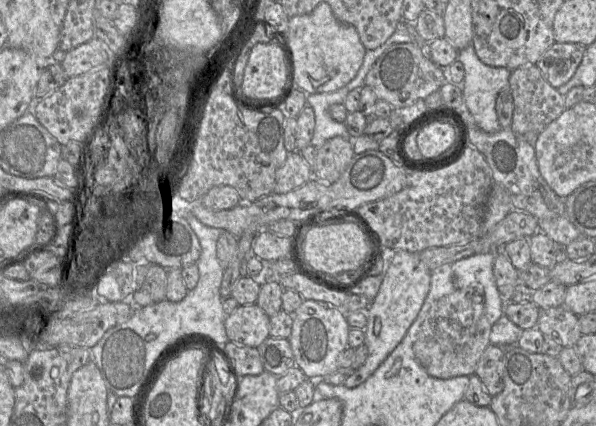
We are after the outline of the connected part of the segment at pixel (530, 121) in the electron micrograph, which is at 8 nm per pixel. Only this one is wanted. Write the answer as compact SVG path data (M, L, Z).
M536 64L512 70L509 77L509 89L514 102L510 129L518 135L524 135L529 131L542 132L566 109L564 95L545 80Z

